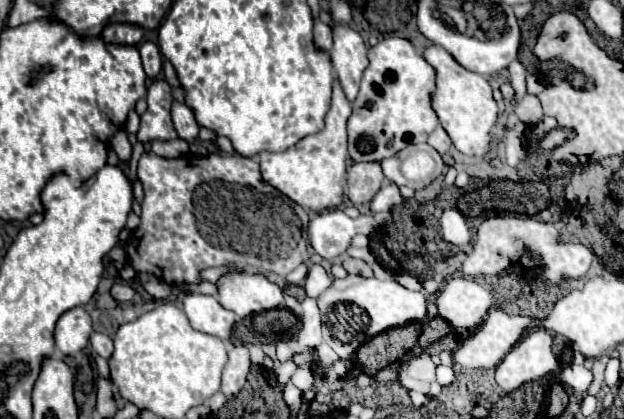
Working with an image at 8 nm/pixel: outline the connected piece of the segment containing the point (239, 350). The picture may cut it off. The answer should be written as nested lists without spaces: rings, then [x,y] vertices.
[[[245,344],[231,346],[229,348],[229,362],[223,368],[223,386],[221,386],[221,392],[227,398],[235,396],[243,388],[249,368],[251,368],[251,360],[249,360],[247,346]]]

